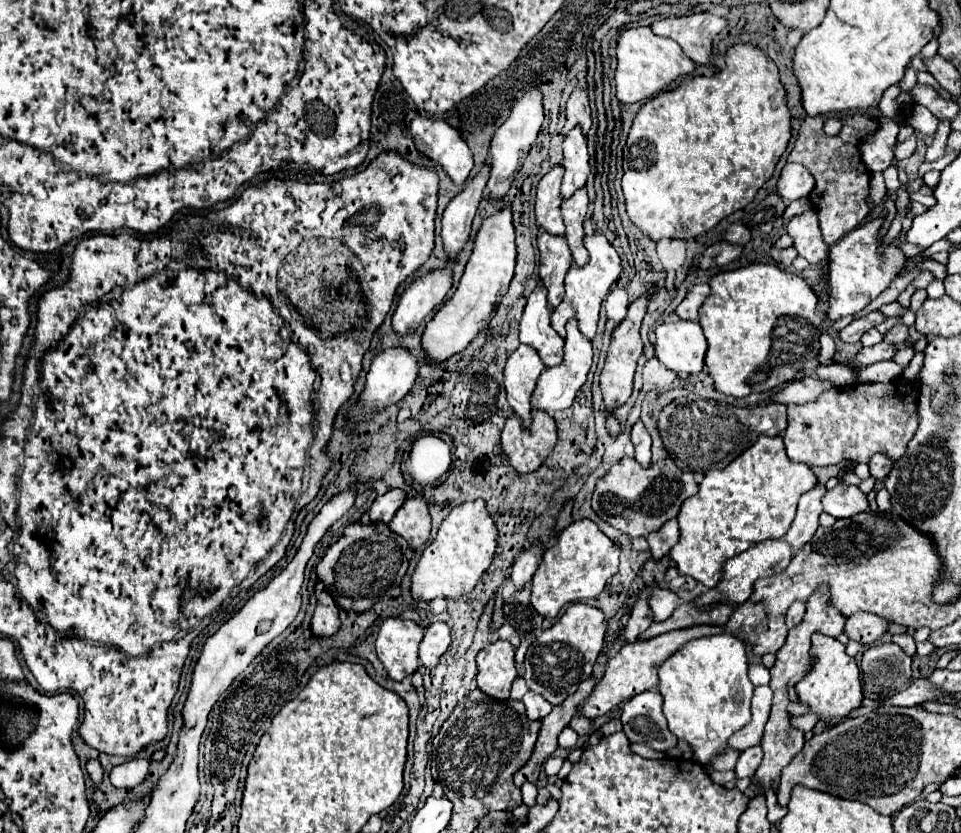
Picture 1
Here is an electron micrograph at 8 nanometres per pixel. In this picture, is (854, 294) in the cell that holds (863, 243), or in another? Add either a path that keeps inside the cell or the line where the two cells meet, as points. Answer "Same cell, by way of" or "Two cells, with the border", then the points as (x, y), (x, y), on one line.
Same cell, by way of (854, 274)

